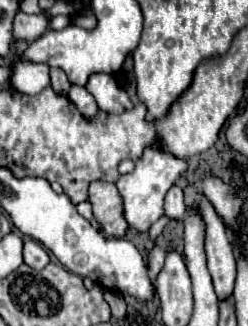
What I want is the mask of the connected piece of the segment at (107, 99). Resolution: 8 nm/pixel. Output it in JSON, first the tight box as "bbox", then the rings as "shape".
{"bbox":[87,75,133,113],"shape":[[[93,75],[87,83],[87,91],[95,97],[101,111],[123,113],[133,109],[133,101],[113,75]]]}

